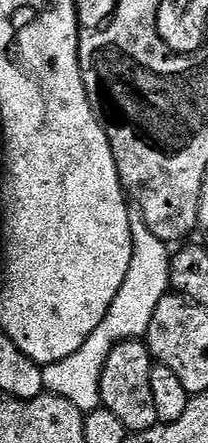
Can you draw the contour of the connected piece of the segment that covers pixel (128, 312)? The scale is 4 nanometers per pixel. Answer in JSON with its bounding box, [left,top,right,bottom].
[42,203,172,413]

